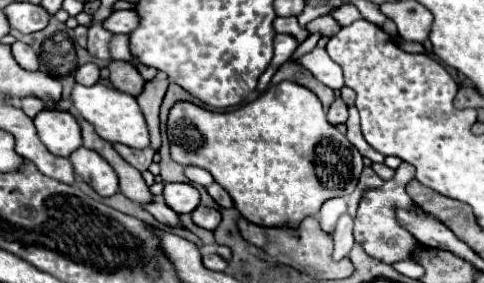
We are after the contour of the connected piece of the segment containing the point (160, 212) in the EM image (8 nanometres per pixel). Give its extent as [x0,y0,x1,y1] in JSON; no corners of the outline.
[141,199,179,227]

